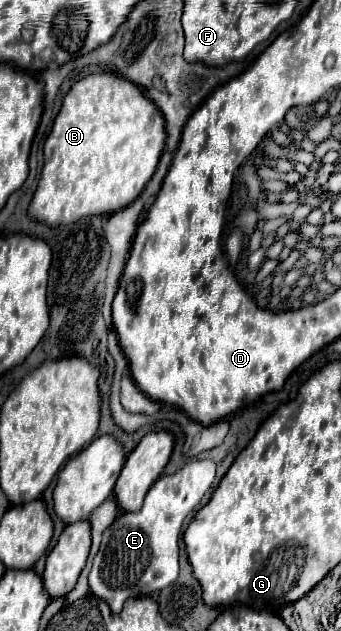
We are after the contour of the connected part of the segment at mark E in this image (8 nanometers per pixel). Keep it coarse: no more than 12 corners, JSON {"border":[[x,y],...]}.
{"border":[[213,460],[161,476],[105,532],[89,588],[115,614],[179,574]]}

